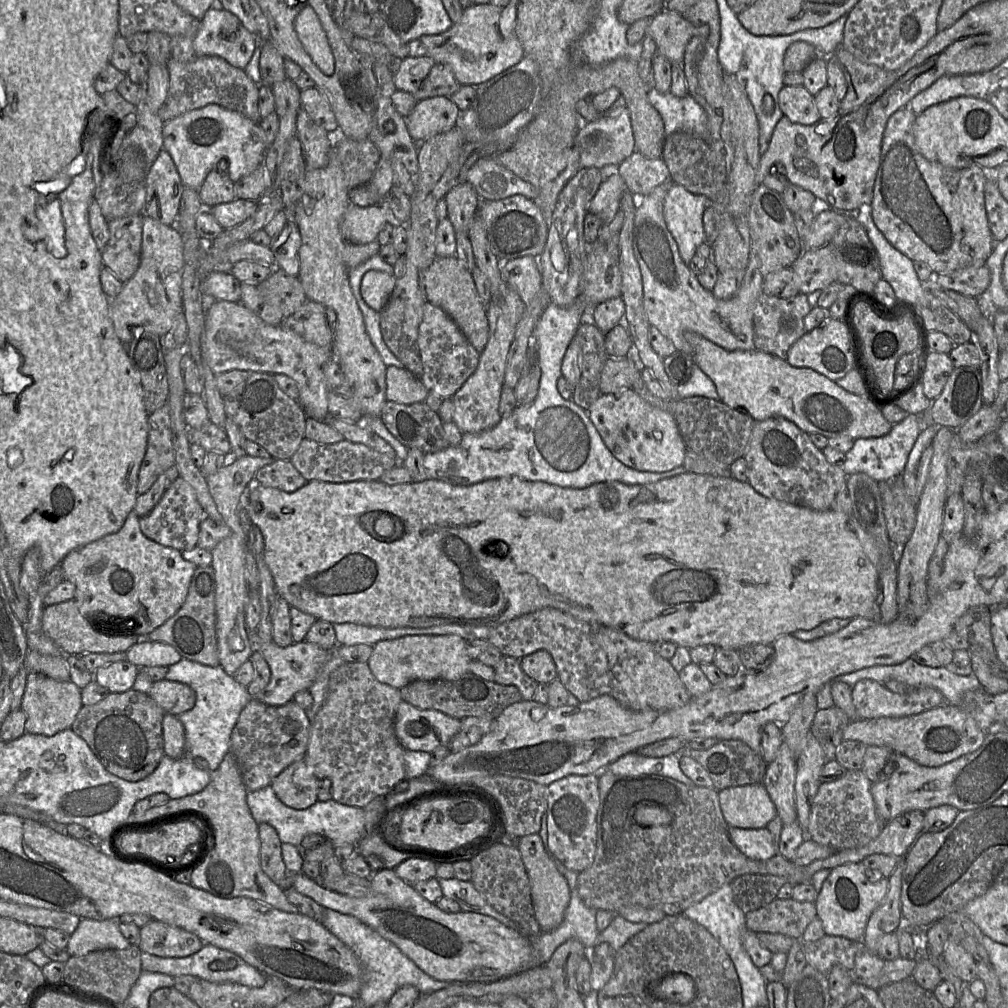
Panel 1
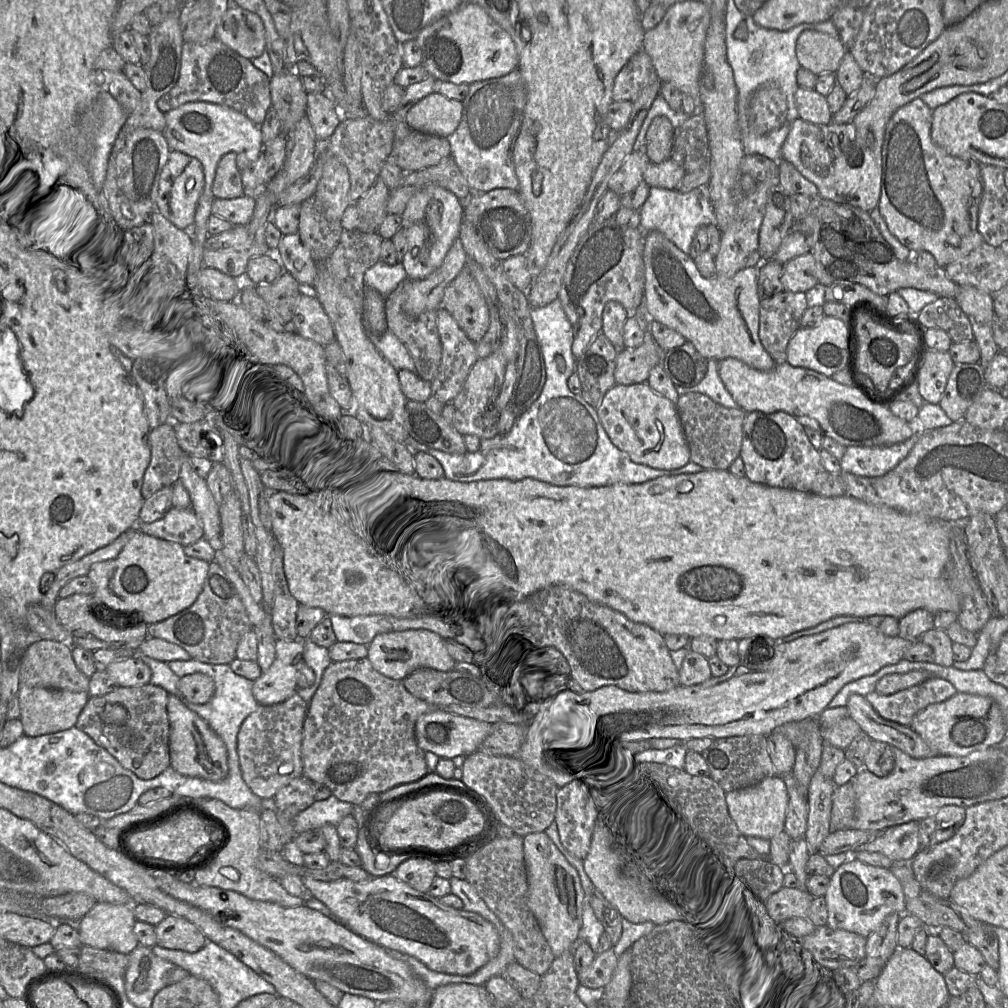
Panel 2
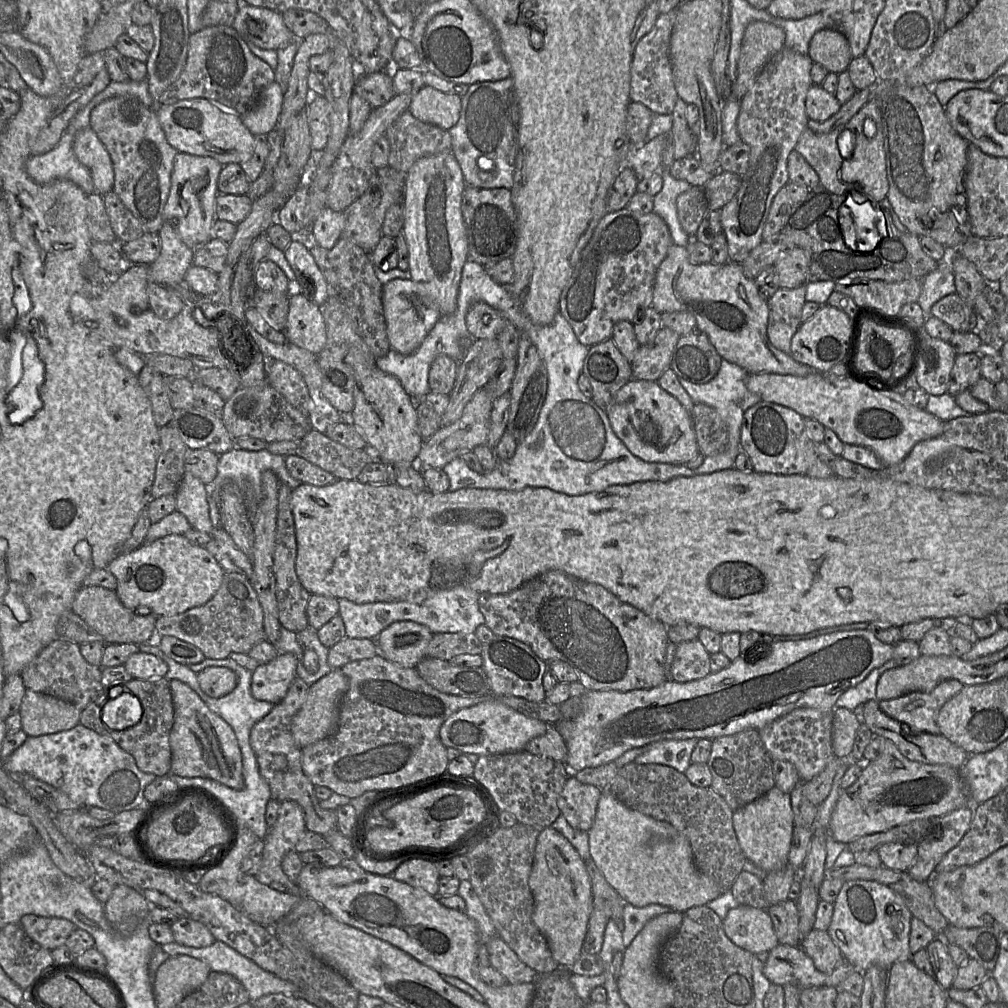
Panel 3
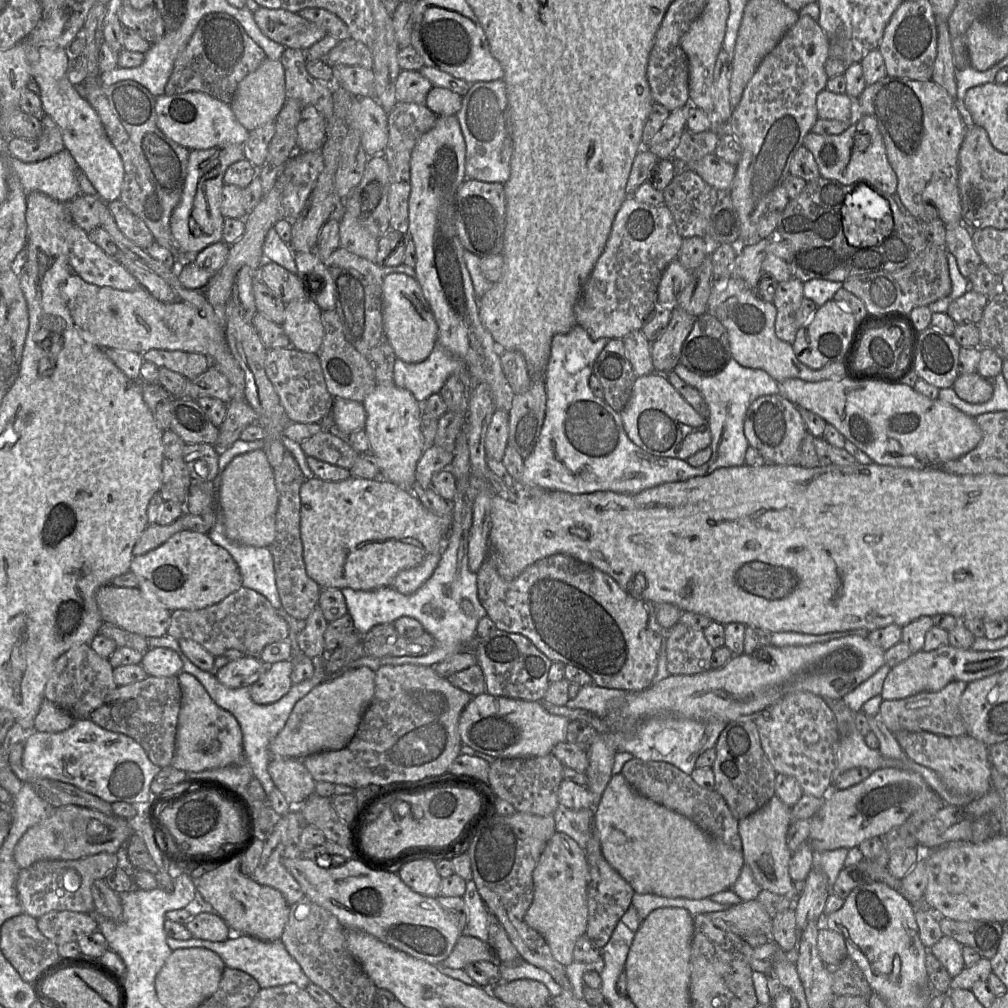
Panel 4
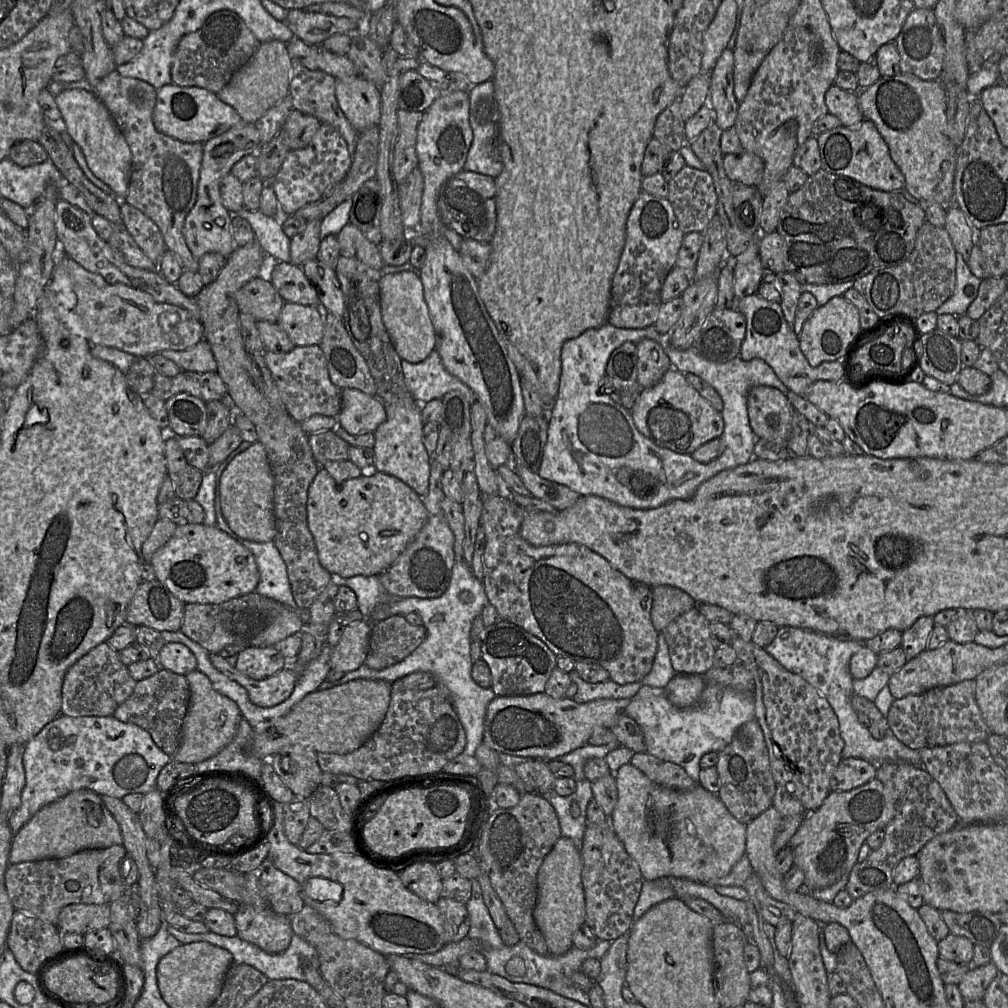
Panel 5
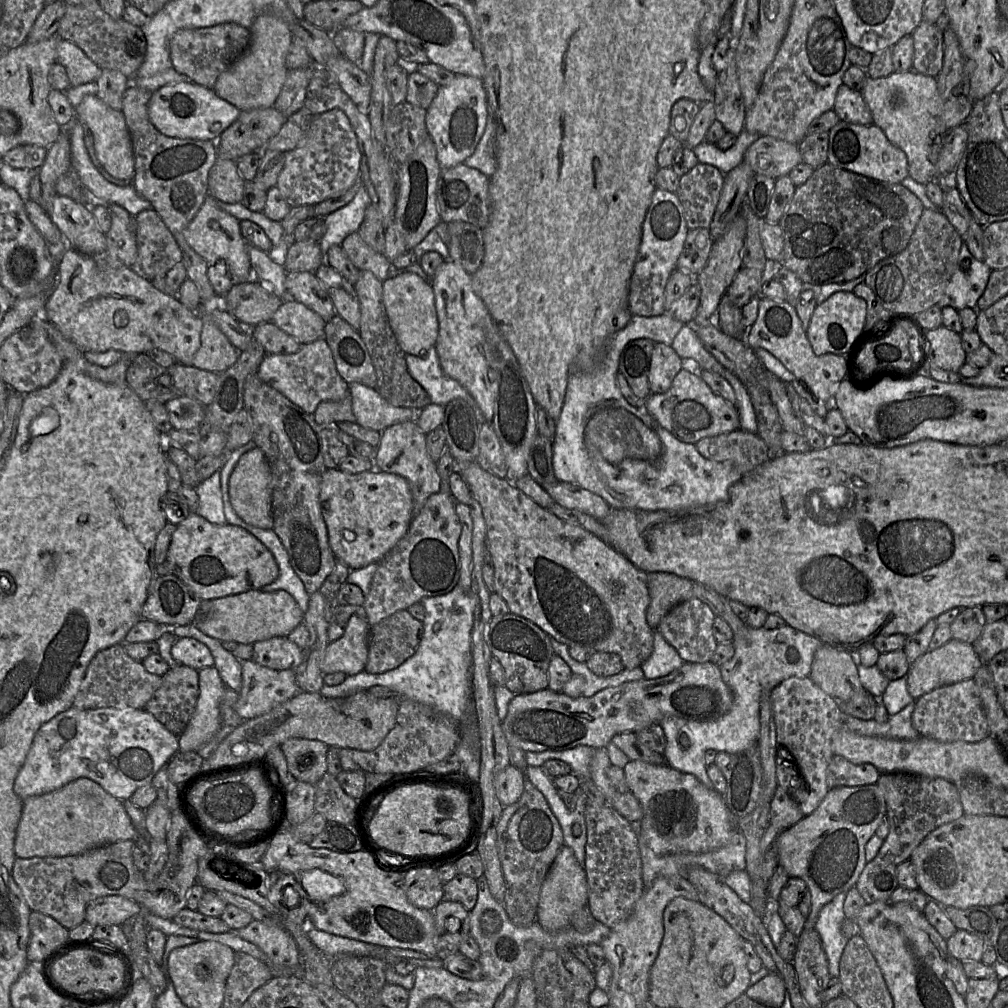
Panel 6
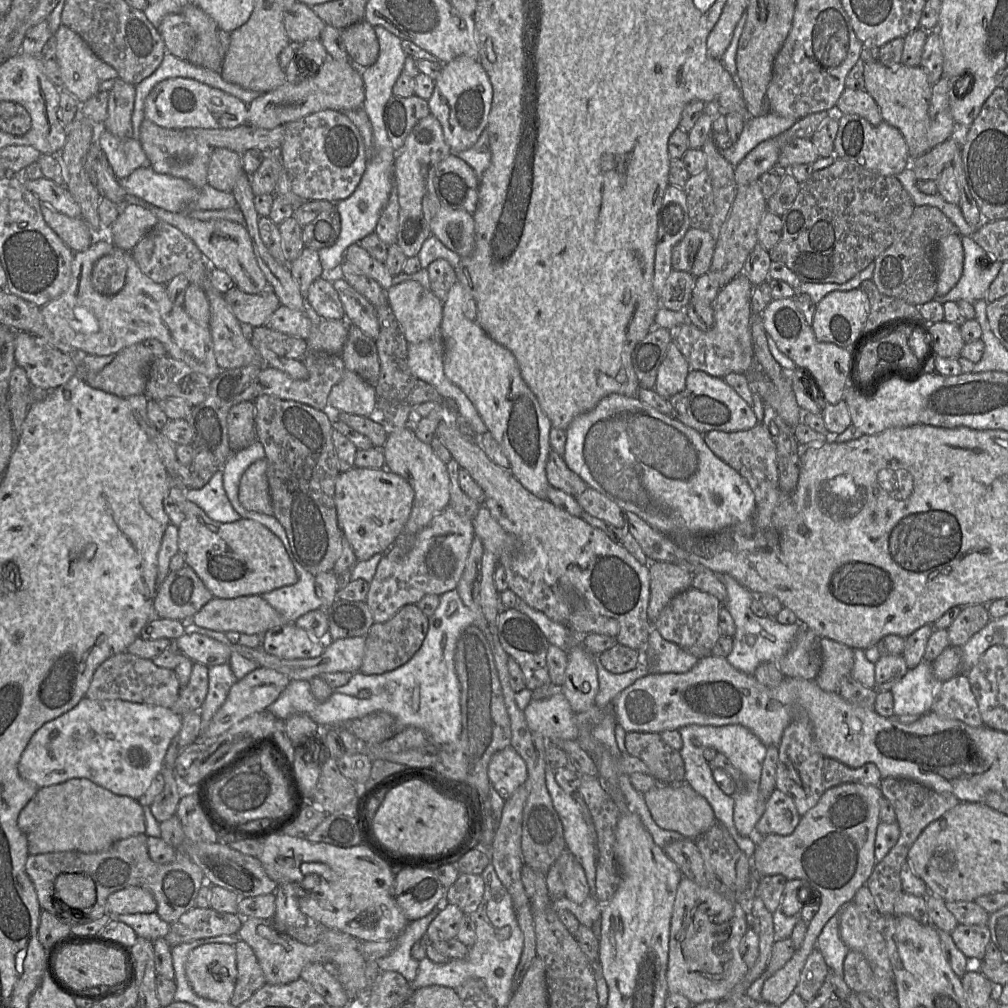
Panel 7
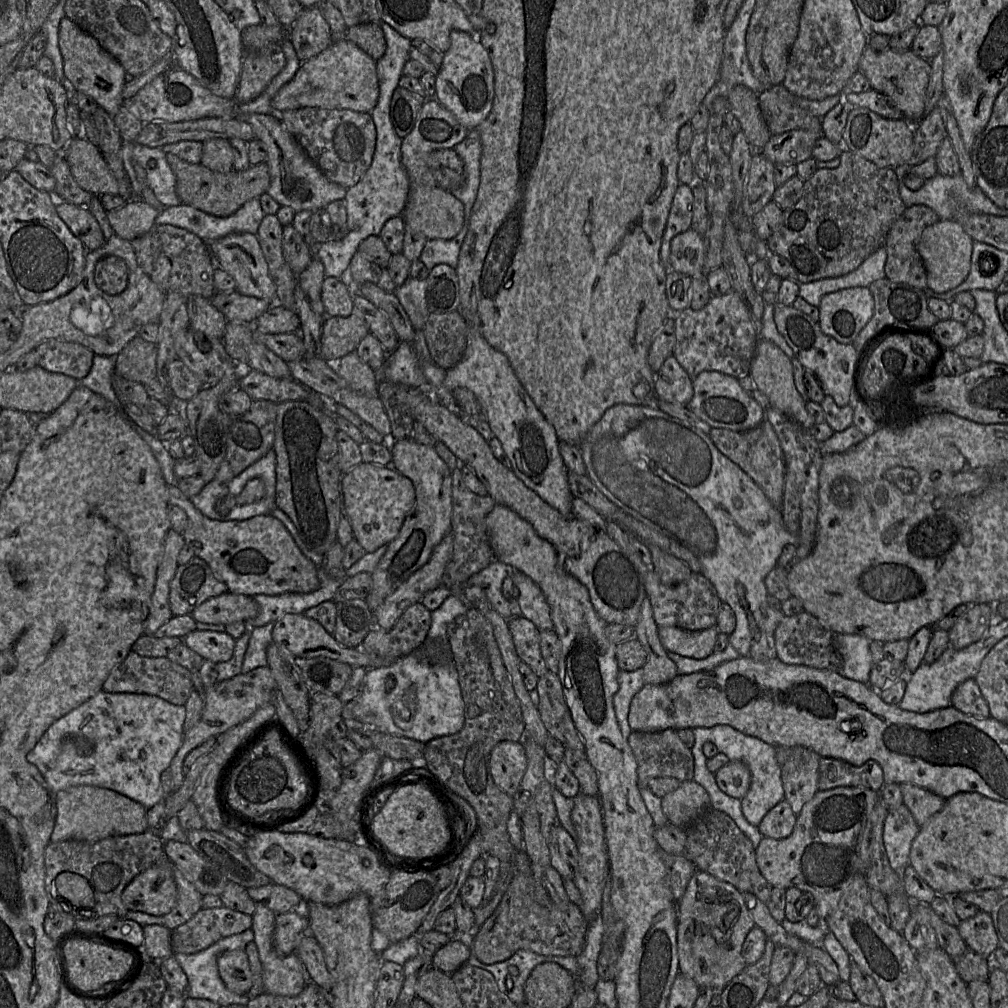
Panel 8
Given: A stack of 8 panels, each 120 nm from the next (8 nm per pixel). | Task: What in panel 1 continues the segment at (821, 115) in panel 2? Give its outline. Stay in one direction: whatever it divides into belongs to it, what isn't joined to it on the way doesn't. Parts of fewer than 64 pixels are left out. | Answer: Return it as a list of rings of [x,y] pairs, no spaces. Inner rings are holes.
[[[784,86],[778,96],[783,116],[803,125],[815,124],[821,119],[815,97],[803,86]]]

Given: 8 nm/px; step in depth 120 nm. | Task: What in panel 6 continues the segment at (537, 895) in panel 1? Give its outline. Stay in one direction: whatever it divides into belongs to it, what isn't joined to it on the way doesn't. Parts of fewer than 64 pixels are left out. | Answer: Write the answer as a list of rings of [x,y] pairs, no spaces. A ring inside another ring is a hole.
[[[563,845],[543,881],[537,907],[537,922],[549,932],[562,930],[571,926],[571,917],[585,905],[588,905],[588,884],[584,868],[576,860],[573,850]]]

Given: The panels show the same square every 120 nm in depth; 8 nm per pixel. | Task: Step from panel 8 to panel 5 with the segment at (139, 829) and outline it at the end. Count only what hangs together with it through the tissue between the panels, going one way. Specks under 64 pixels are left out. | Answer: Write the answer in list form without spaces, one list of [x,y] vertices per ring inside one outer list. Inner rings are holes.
[[[89,789],[70,792],[41,808],[13,837],[9,864],[66,858],[87,849],[105,849],[122,844],[121,830],[102,801]]]

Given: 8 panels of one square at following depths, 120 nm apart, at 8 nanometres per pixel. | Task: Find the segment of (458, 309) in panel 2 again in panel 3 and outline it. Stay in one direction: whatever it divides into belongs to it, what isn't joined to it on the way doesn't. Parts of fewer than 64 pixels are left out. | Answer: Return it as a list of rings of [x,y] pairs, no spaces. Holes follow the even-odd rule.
[[[485,302],[472,304],[466,314],[467,331],[474,340],[496,339],[506,322],[499,310]]]

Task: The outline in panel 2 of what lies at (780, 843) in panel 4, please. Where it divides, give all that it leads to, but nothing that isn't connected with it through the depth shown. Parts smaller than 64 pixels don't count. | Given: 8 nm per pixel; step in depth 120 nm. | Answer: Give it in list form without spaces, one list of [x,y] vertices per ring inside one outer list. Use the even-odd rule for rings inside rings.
[[[780,776],[766,778],[752,787],[730,792],[725,795],[725,803],[734,830],[744,839],[762,838],[770,841],[785,830],[788,793]]]

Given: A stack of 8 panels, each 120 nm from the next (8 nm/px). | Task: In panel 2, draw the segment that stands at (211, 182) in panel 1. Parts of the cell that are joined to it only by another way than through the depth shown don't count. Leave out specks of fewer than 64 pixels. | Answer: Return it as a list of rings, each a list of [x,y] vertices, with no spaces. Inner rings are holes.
[[[227,153],[219,161],[212,185],[217,199],[234,199],[245,195],[242,174],[236,164],[236,154]]]

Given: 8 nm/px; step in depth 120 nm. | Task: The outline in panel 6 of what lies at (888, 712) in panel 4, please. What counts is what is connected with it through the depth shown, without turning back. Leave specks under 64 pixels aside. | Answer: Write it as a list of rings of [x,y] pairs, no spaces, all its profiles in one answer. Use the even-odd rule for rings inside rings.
[[[973,678],[936,688],[916,699],[914,704],[911,721],[921,737],[943,743],[955,741],[975,743],[990,736],[979,689]]]

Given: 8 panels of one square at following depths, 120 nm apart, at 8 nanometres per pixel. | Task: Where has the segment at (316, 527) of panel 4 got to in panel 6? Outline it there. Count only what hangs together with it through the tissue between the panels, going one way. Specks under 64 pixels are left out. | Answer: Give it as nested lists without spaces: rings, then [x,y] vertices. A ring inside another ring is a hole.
[[[327,469],[320,484],[319,504],[327,526],[330,548],[337,561],[350,569],[378,563],[406,534],[415,515],[407,480],[398,474],[378,469],[355,474]]]

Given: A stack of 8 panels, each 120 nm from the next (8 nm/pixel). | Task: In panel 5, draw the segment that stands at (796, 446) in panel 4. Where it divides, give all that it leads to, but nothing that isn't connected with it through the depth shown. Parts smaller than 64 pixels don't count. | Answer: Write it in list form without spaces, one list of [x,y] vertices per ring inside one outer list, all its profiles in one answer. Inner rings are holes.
[[[759,385],[747,396],[750,426],[757,439],[787,442],[794,407],[778,389]]]

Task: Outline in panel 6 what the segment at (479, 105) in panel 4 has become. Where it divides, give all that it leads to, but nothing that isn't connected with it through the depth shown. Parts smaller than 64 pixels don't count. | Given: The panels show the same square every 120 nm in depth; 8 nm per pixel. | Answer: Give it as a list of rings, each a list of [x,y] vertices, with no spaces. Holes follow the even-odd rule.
[[[488,114],[484,132],[473,152],[463,164],[478,169],[488,178],[492,178],[497,170],[496,123]]]

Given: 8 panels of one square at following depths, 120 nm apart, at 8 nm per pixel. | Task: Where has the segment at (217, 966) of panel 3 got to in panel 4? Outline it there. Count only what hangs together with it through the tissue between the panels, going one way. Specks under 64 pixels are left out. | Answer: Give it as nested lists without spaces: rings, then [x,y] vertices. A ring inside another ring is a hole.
[[[240,935],[236,939],[228,938],[221,942],[212,942],[196,938],[176,940],[168,937],[166,942],[172,951],[185,948],[208,949],[216,953],[223,960],[226,968],[241,970],[252,976],[258,982],[261,989],[290,983],[297,985],[299,988],[306,989],[310,982],[300,965],[288,953],[280,940],[267,942],[247,935]]]

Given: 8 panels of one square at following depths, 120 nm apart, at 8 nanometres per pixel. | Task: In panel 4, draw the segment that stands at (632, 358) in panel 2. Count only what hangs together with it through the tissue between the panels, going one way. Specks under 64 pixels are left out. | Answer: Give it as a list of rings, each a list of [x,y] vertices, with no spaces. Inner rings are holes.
[[[675,307],[665,332],[651,344],[654,371],[668,374],[679,363],[683,344],[690,334],[696,316]]]

